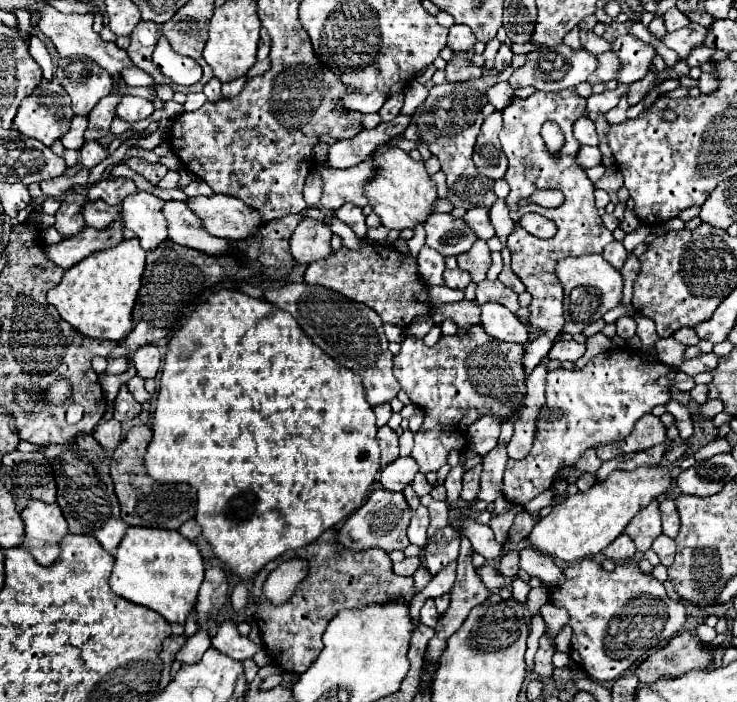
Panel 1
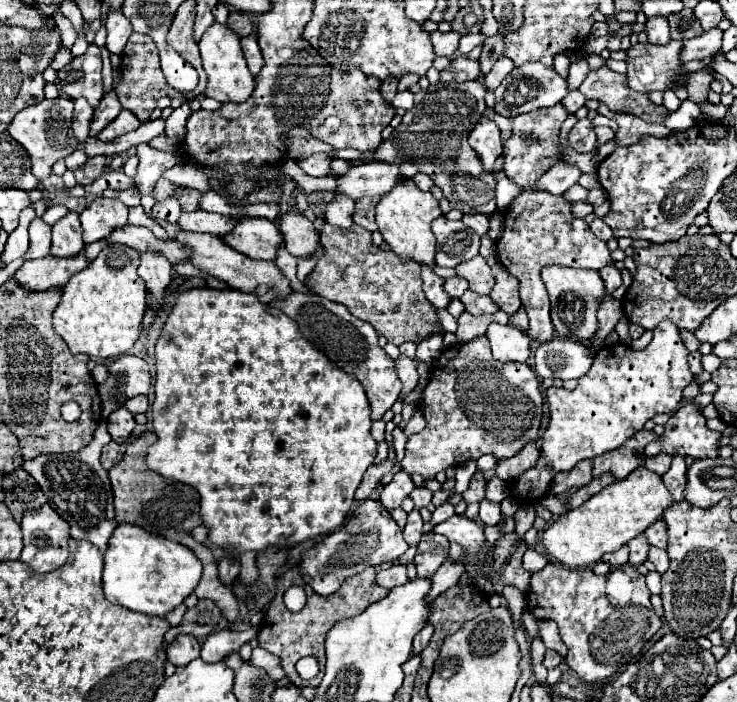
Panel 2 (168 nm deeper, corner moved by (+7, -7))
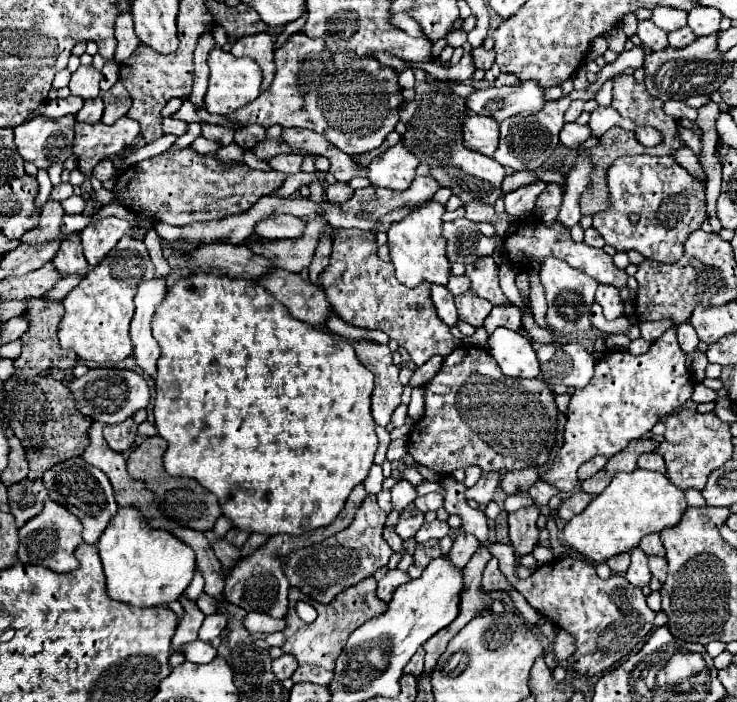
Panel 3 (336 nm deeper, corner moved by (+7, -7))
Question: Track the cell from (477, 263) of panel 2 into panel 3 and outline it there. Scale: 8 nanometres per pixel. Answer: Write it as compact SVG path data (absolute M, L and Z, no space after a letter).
M492 256L478 258L466 266L466 276L472 282L472 292L480 298L486 298L494 306L508 306L510 300L504 296L498 284L498 266Z

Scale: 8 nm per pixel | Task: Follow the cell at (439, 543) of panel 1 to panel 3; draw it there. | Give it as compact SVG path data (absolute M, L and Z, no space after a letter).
M430 540L430 542L424 542L424 544L418 544L412 558L414 558L414 564L408 568L408 574L410 578L418 578L422 574L422 570L434 560L442 556L440 554L440 548L438 548L438 540Z

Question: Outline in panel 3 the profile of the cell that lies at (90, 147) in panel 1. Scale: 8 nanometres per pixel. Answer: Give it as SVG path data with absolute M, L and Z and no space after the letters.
M110 158L102 160L102 162L94 168L94 172L92 172L92 176L94 176L96 180L100 180L100 182L110 180L114 174L116 174L116 170L114 170L114 164L112 164L112 160L110 160Z

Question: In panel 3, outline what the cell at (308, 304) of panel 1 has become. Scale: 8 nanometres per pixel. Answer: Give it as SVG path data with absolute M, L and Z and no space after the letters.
M368 340L350 342L360 358L360 362L374 374L374 394L372 394L372 416L378 426L386 426L390 422L392 412L400 406L402 384L398 382L400 368L392 364L392 352L388 346L374 344Z

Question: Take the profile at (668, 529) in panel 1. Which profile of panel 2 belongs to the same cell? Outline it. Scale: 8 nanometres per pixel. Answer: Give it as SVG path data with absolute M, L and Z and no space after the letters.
M658 520L654 522L654 526L648 526L644 530L648 542L656 548L666 548L668 546L668 530L666 530L666 522L664 520Z

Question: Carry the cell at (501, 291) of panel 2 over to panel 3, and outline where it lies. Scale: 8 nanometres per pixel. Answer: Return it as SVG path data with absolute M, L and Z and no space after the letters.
M496 306L496 308L492 308L490 316L486 318L486 322L482 326L488 332L488 336L500 326L510 328L510 330L520 330L520 326L522 326L520 308L518 306Z

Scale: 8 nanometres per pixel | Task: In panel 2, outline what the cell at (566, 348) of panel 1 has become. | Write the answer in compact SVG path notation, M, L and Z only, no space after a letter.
M552 338L538 346L534 354L534 372L540 378L580 378L592 366L592 354L580 342Z

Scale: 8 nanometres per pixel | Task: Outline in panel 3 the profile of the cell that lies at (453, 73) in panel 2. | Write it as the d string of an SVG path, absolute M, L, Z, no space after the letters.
M480 46L480 48L474 48L472 54L474 54L476 68L480 68L480 70L490 70L490 66L494 64L494 58L496 58L494 50L486 50L486 48L482 48L482 46Z

